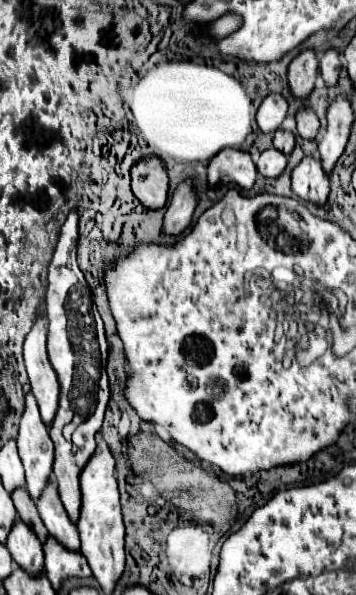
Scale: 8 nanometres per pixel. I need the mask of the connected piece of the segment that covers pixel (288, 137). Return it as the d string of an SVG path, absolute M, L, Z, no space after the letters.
M280 128L280 130L274 134L274 148L282 150L284 154L290 154L290 152L294 150L294 132Z

